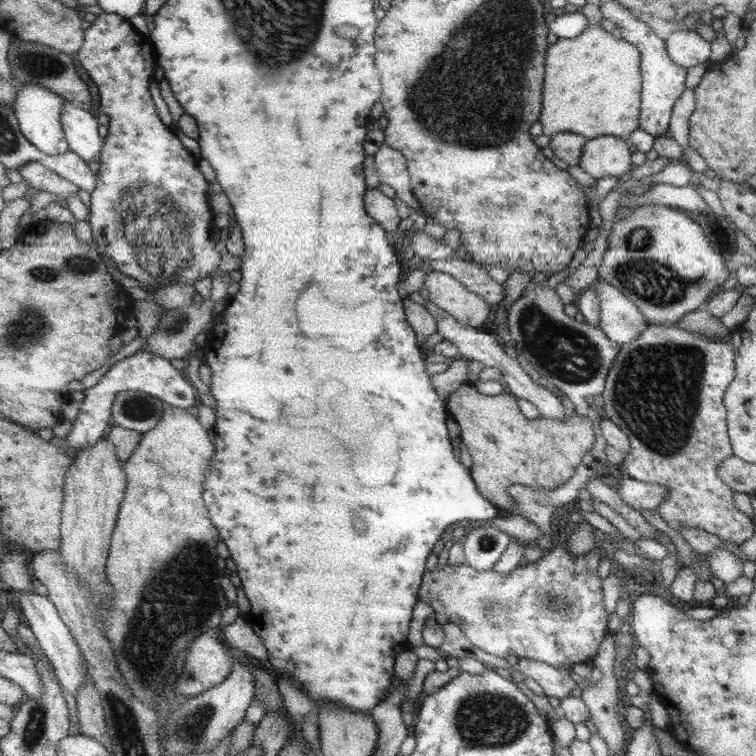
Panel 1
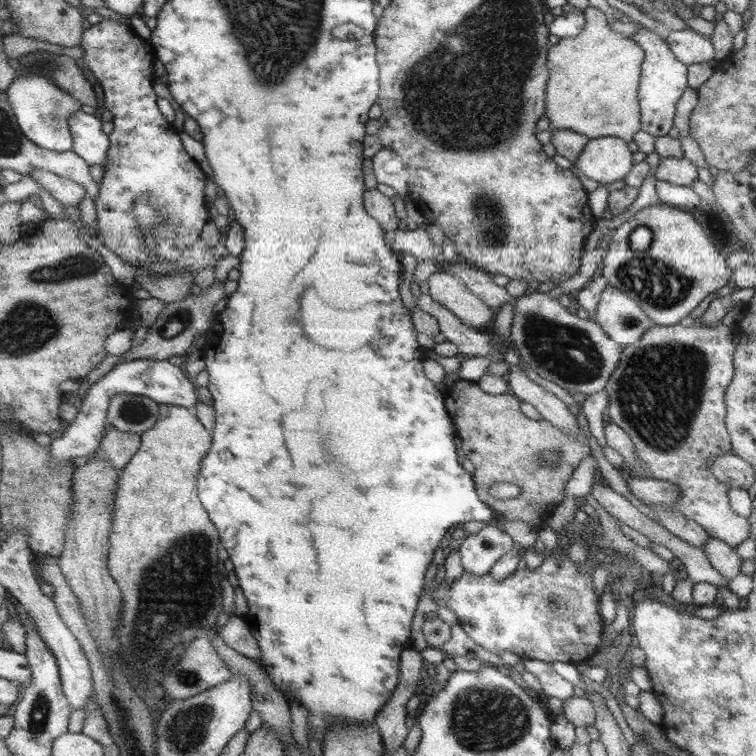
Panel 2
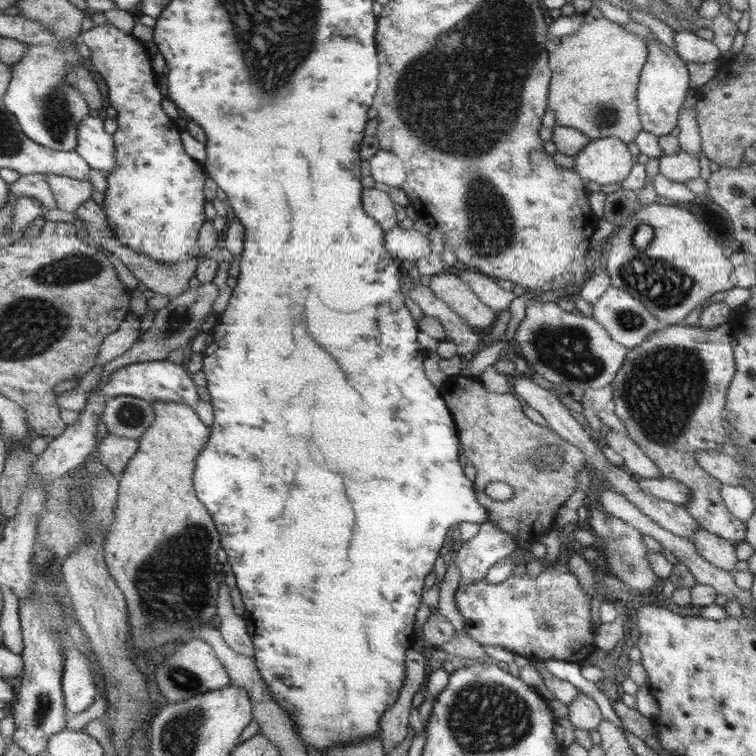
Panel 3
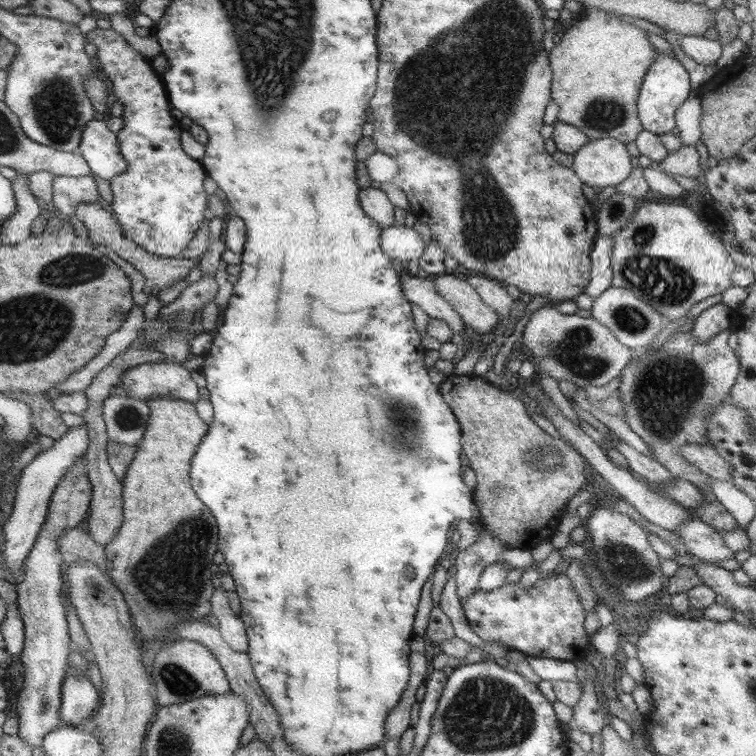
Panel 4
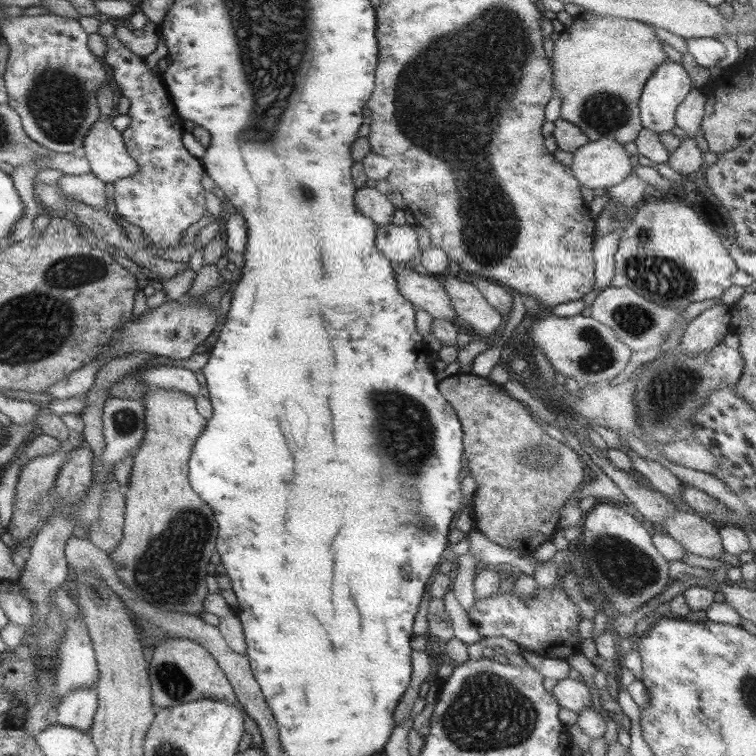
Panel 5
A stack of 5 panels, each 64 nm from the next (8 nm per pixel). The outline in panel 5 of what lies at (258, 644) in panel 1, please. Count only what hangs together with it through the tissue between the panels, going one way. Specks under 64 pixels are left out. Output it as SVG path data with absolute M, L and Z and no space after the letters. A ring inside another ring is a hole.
M220 590L211 592L205 598L205 612L214 614L219 618L219 631L227 642L227 645L238 654L244 655L247 651L247 642L240 619L236 618L232 612L234 610L226 603L220 595Z

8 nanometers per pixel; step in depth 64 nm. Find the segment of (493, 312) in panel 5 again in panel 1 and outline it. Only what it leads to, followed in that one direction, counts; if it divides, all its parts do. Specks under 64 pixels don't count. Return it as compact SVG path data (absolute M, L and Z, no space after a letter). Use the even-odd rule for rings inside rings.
M440 271L428 272L426 289L431 294L432 304L442 308L464 327L481 327L492 311L492 306L458 281Z

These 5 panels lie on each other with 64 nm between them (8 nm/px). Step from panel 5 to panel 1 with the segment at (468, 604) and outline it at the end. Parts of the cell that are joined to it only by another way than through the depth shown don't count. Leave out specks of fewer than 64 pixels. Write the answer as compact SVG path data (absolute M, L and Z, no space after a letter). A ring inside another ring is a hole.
M486 523L474 528L462 539L464 563L479 571L492 569L511 543L508 533Z

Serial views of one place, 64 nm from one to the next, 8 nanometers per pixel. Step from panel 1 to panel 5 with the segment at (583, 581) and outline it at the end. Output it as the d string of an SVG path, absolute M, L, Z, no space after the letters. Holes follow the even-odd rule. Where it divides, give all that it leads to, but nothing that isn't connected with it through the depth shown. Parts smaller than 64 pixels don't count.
M556 581L551 589L538 587L531 599L522 600L513 590L500 593L499 596L475 599L467 615L482 638L504 636L516 642L522 651L529 650L543 657L568 659L574 653L580 653L580 611L578 605L570 600L563 583Z

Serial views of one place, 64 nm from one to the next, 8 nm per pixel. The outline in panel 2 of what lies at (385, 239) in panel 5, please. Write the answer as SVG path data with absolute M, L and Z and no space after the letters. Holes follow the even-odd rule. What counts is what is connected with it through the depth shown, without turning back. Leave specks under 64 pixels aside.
M416 228L414 230L406 231L397 229L390 233L392 245L399 255L411 254L416 256L419 261L433 258L435 252L442 254L442 248L433 243L429 232L424 228Z

